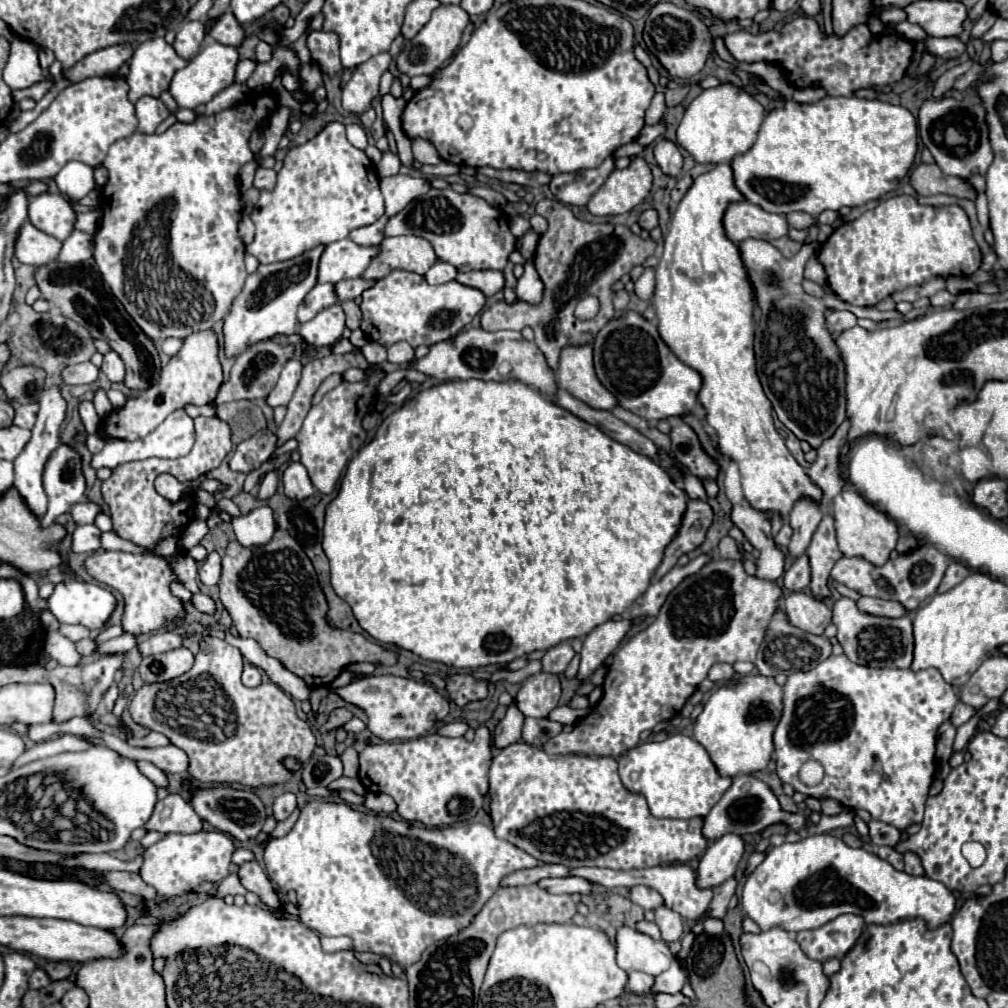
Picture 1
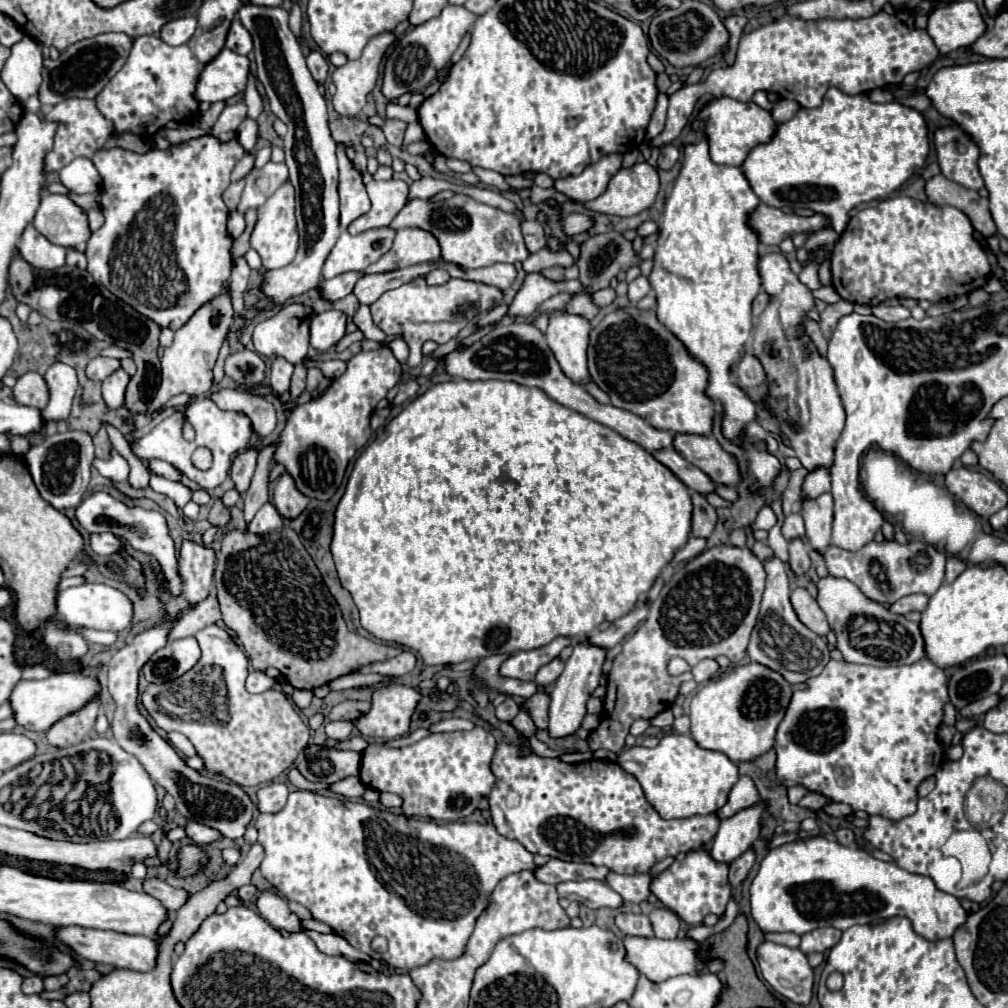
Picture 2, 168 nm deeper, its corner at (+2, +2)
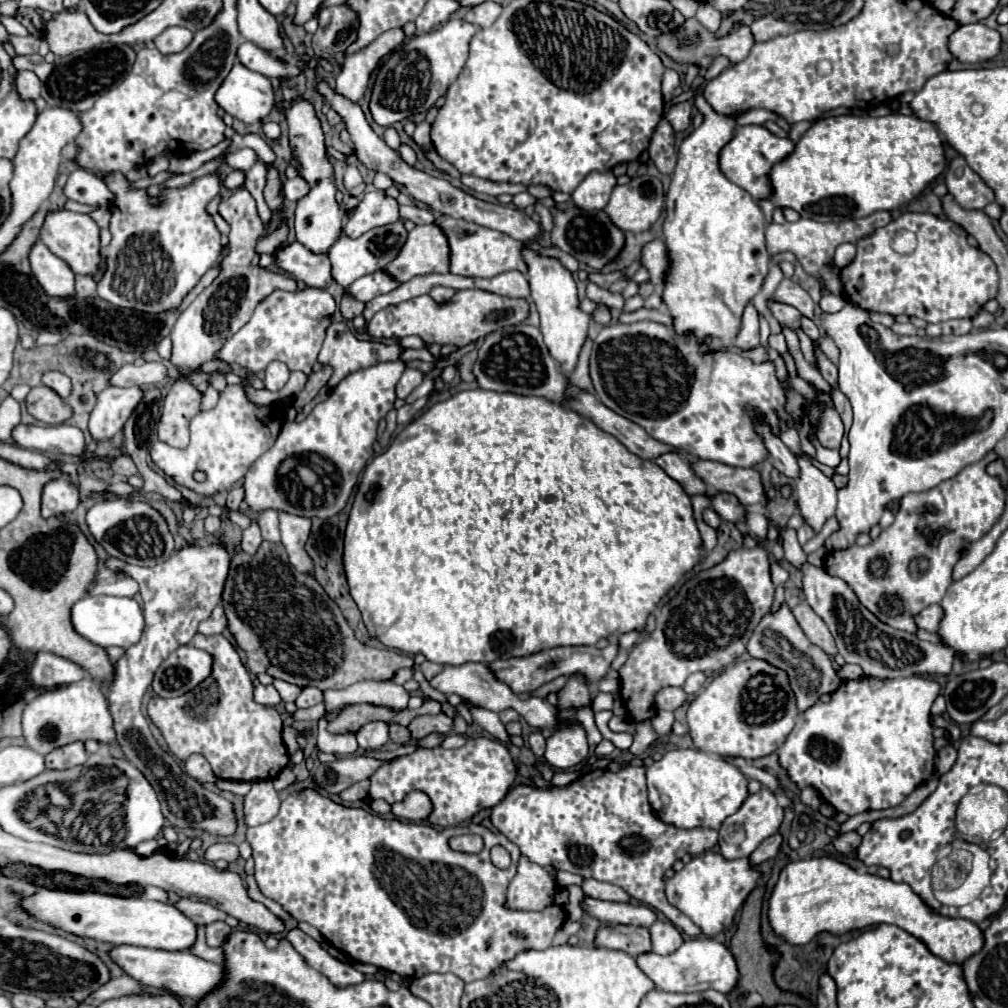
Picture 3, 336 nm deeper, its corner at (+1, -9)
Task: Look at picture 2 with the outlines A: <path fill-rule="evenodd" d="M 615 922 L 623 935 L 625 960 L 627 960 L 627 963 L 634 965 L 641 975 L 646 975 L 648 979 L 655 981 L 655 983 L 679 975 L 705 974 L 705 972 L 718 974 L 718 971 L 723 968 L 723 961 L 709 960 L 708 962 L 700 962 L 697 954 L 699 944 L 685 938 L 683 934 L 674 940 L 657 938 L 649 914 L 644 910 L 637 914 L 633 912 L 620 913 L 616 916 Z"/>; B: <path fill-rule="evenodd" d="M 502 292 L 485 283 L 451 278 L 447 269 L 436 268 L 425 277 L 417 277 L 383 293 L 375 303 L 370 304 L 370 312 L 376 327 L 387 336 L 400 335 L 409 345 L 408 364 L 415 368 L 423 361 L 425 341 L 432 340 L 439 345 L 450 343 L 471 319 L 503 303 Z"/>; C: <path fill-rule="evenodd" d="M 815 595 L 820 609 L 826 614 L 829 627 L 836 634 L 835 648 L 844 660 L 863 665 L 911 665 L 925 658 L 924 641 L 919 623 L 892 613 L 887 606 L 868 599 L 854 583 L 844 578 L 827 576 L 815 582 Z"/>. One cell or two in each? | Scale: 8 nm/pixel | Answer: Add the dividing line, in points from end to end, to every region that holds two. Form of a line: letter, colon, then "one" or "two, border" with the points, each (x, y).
A: two, border (623, 936), (626, 934), (654, 936)
B: two, border (425, 277), (424, 279), (430, 285), (441, 284), (450, 279)
C: one

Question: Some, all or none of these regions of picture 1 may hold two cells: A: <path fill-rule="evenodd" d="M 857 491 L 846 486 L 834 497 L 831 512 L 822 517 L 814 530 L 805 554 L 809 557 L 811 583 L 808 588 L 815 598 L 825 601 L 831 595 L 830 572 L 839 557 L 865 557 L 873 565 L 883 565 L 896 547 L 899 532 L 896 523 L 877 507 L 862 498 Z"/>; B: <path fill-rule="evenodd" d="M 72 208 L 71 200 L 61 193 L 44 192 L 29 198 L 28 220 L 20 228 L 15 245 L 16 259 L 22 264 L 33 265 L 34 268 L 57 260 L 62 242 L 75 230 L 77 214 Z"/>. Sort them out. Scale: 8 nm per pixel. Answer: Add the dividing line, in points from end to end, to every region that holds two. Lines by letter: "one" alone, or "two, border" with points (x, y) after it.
A: two, border (830, 512), (834, 522), (837, 547), (843, 555)
B: two, border (28, 220), (37, 228), (61, 242)

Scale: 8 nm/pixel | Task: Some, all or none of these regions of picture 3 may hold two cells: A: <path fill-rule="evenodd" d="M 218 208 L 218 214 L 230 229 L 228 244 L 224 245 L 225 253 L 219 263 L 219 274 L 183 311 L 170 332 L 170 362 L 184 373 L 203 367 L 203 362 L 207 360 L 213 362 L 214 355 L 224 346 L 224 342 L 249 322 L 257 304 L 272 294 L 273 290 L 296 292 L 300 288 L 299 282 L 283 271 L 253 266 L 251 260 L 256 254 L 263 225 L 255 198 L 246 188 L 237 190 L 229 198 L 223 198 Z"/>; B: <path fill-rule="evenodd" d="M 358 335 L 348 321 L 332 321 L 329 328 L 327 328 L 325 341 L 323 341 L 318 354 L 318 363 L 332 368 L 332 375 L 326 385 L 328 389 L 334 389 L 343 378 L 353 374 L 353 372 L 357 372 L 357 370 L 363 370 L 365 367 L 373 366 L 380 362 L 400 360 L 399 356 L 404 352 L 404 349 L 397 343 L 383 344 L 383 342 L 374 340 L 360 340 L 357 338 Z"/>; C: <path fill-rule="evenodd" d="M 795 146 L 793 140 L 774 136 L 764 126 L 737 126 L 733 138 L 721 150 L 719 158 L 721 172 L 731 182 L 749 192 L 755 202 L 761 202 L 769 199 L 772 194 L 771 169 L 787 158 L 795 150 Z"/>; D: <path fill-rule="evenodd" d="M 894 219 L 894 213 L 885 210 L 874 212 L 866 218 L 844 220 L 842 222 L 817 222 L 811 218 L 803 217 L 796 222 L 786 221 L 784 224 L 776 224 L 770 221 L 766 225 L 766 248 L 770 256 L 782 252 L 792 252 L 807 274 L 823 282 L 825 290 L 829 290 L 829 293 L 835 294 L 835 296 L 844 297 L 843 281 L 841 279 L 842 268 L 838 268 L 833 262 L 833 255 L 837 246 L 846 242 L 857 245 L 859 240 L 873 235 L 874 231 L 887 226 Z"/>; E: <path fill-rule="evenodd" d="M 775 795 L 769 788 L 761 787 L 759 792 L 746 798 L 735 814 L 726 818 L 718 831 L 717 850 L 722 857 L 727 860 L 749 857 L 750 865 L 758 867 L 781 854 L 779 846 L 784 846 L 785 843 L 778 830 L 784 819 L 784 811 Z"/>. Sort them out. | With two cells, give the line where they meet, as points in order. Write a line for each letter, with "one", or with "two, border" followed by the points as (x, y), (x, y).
A: one
B: one
C: one
D: one
E: two, border (777, 833), (773, 833), (763, 839), (749, 856)

